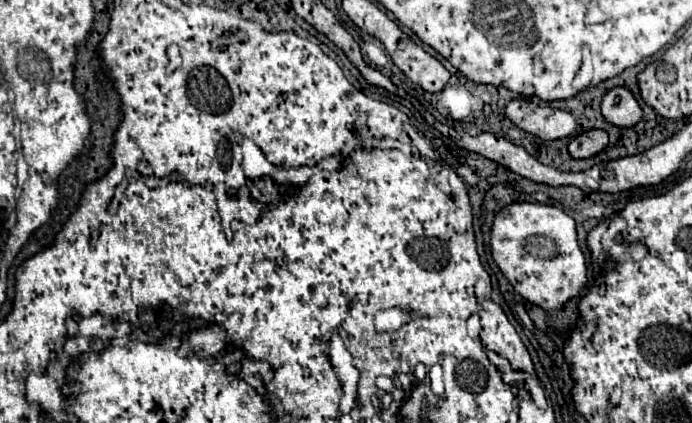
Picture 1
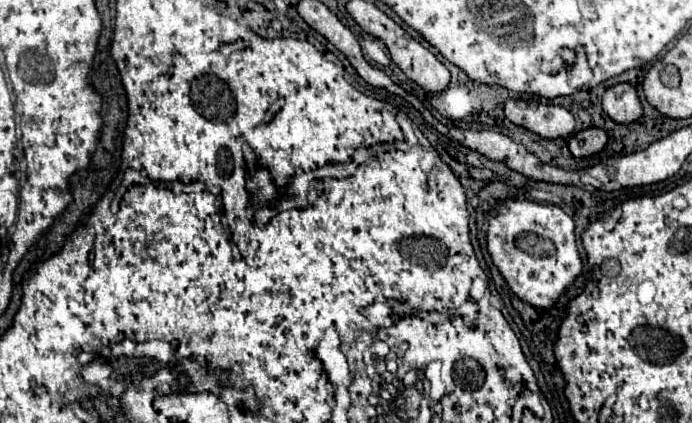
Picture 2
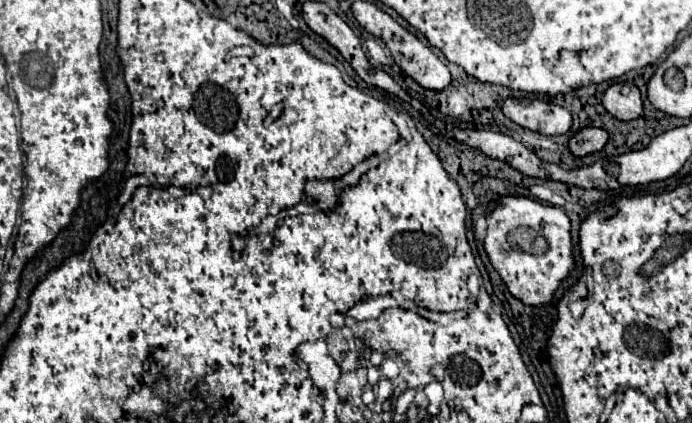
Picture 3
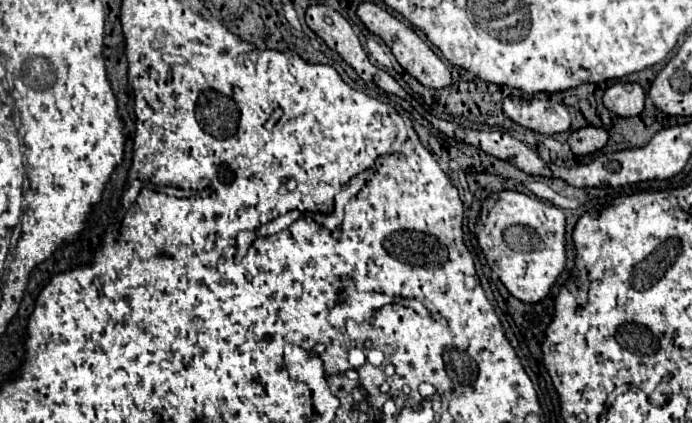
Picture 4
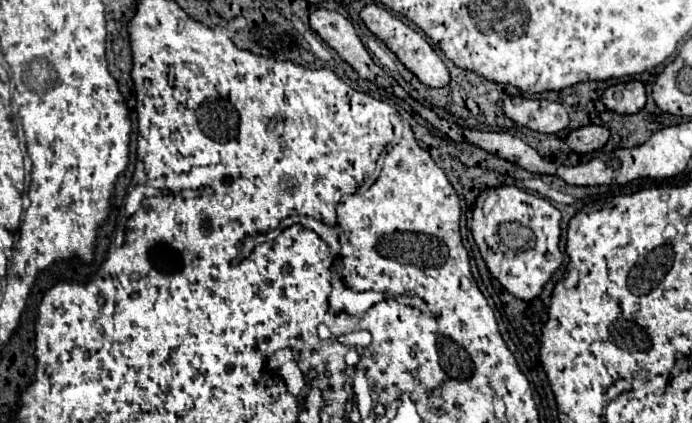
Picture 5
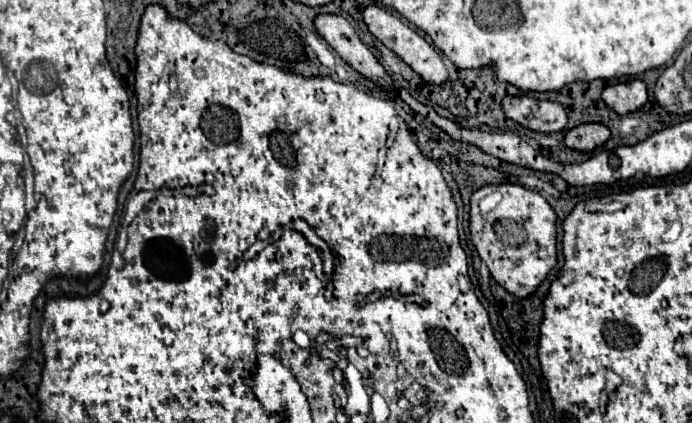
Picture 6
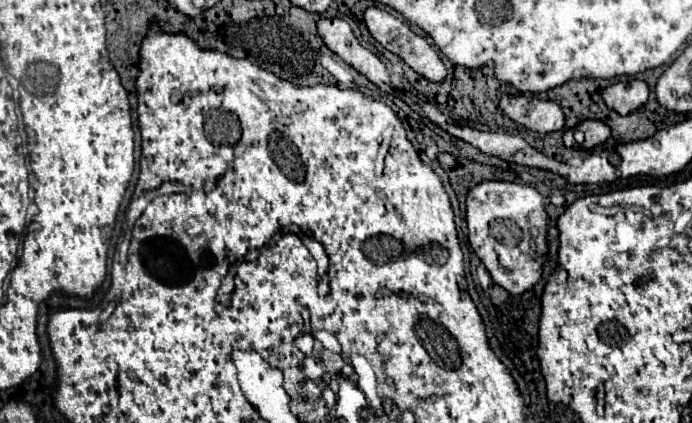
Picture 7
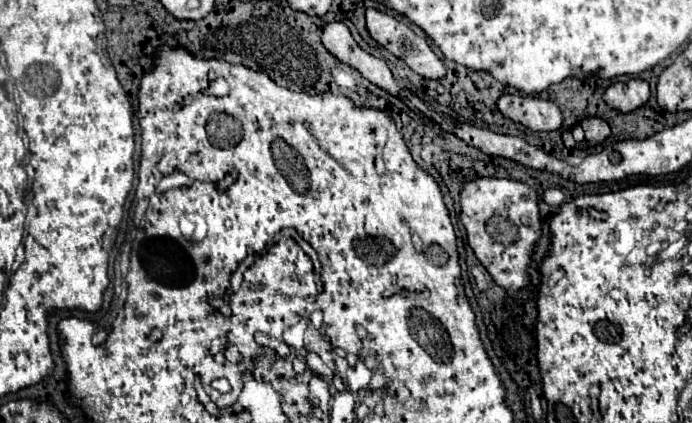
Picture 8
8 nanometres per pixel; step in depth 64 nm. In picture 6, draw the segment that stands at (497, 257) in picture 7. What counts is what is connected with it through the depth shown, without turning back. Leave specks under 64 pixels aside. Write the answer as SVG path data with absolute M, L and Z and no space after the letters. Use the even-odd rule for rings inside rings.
M486 184L470 198L470 240L492 278L510 294L524 298L538 288L556 264L556 212L536 190L518 184ZM492 192L500 192L502 198L484 214L478 204Z

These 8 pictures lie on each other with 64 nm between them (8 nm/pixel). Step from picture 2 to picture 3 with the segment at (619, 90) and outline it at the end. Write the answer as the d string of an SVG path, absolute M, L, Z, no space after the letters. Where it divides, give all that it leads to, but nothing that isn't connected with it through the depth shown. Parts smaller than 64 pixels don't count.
M612 84L602 104L618 120L634 120L642 114L642 94L636 84Z

